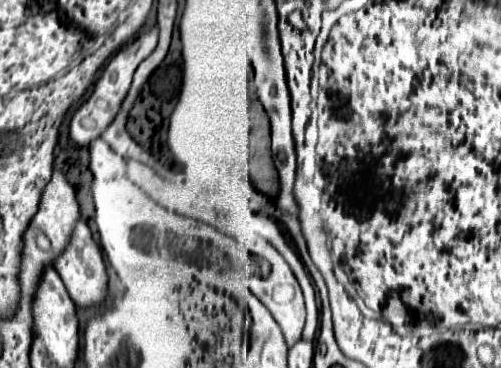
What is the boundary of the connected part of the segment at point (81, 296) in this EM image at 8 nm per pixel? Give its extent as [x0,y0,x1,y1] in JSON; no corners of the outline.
[55,218,109,308]

